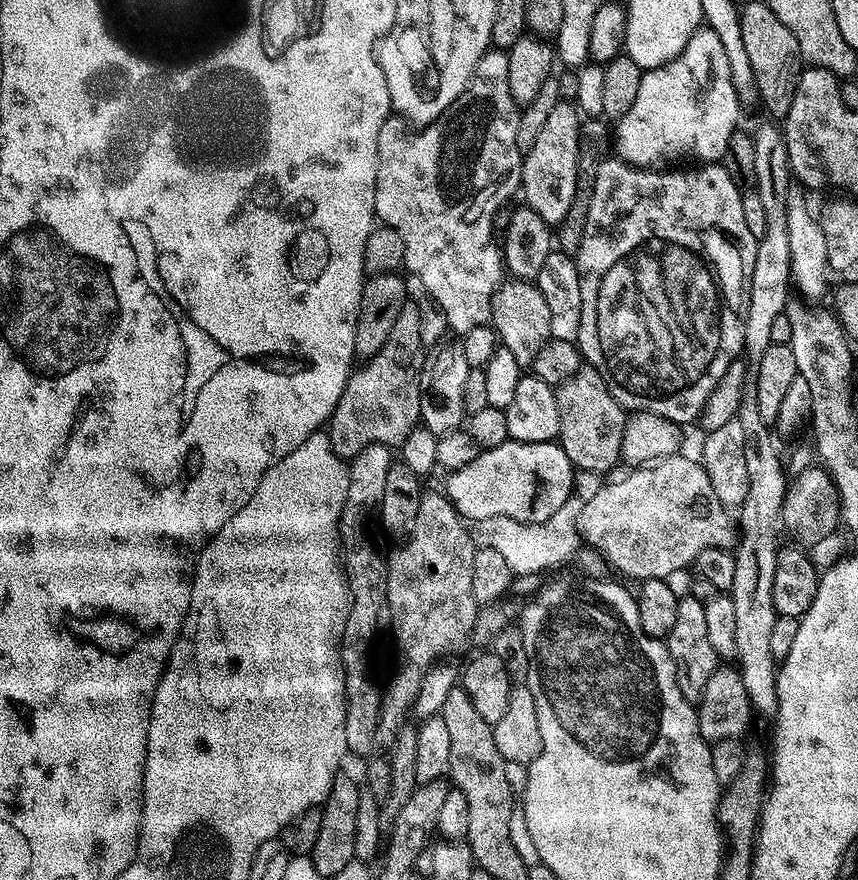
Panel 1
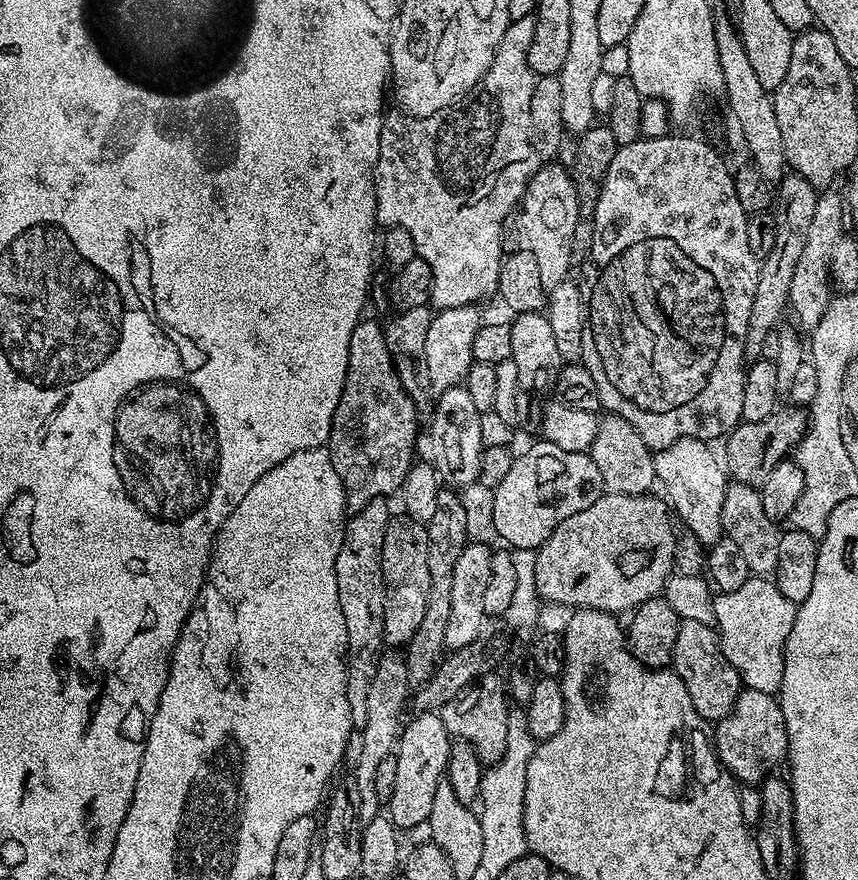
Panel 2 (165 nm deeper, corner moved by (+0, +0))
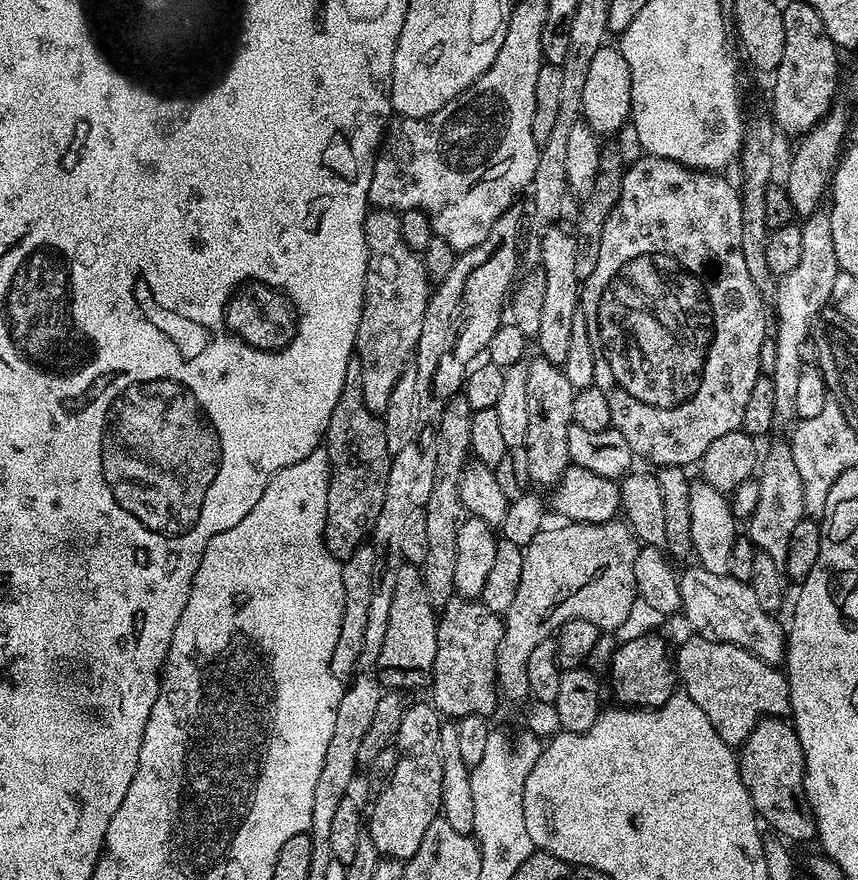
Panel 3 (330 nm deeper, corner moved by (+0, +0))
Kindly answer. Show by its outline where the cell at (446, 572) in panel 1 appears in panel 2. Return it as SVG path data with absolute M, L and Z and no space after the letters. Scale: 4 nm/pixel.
M381 655L376 661L374 678L370 678L370 694L366 697L366 722L360 736L360 757L356 760L356 770L351 773L356 786L358 786L357 818L361 825L370 822L381 811L382 803L378 800L377 791L374 790L374 774L378 762L386 755L395 753L402 731L400 720L400 707L406 704L410 696L408 670L404 667L403 655Z

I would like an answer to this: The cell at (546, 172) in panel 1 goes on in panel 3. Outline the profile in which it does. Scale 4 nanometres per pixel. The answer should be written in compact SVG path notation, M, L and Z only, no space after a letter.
M552 226L547 229L544 241L540 244L542 252L542 270L546 274L546 299L542 306L542 326L538 337L539 353L550 362L561 366L566 362L566 356L570 354L570 330L574 330L574 318L582 304L582 281L576 274L576 237L571 231L563 232L562 229Z

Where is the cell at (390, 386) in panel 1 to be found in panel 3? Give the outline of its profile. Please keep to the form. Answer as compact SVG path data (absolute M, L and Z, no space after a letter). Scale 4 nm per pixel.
M358 358L349 360L346 366L342 394L334 406L334 414L330 414L322 444L328 449L328 462L332 465L324 544L332 556L346 558L354 549L361 547L363 540L360 539L369 535L382 510L382 502L386 498L386 478L390 474L393 457L393 453L388 451L383 423L366 404L362 362Z

